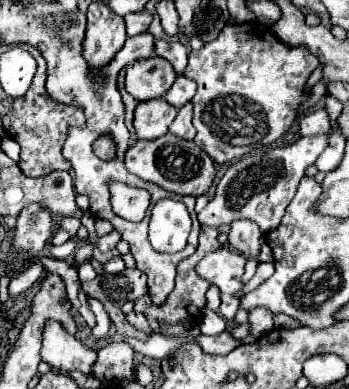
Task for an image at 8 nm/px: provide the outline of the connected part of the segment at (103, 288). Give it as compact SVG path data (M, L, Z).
M124 269L118 275L106 275L106 277L96 277L88 283L82 283L82 289L86 295L96 297L102 301L106 313L110 315L112 323L116 325L116 331L120 335L130 335L138 339L146 339L146 335L138 335L130 325L126 325L126 319L122 315L122 305L128 301L136 301L142 295L148 293L146 285L146 275L138 269Z

